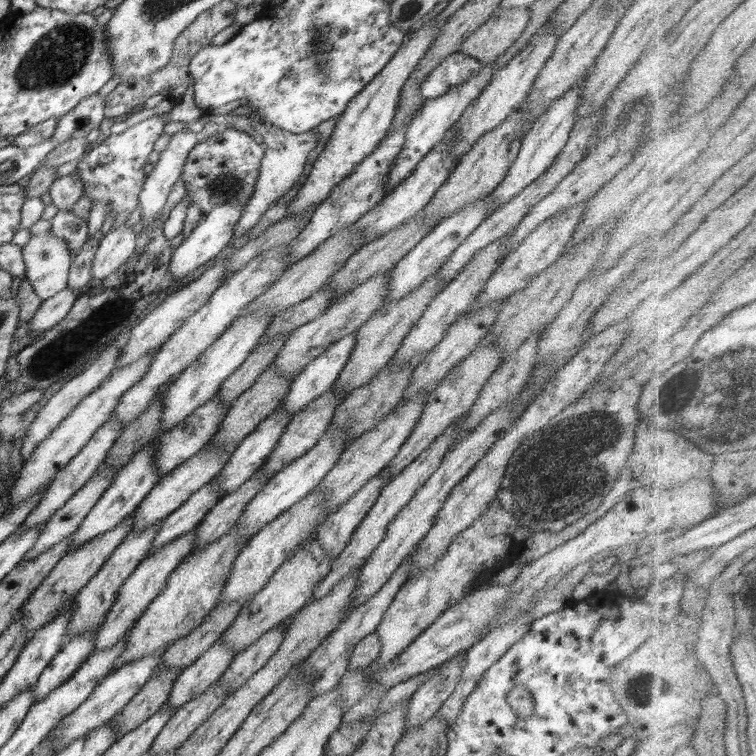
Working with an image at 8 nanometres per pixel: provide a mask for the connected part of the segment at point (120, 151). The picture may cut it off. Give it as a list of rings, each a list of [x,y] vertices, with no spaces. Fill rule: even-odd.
[[[165,114],[154,115],[122,134],[111,134],[103,143],[97,144],[77,164],[77,176],[82,181],[83,196],[87,196],[91,203],[94,200],[106,202],[110,210],[108,218],[116,218],[120,212],[130,212],[132,217],[138,211],[139,192],[144,186],[147,174],[143,169],[149,162],[148,156],[154,148],[154,143],[164,134],[164,127],[168,124]]]

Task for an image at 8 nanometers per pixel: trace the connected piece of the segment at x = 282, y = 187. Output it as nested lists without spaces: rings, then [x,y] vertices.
[[[255,118],[250,120],[250,126],[262,138],[263,142],[260,143],[265,147],[265,153],[261,160],[259,175],[253,193],[249,201],[243,206],[243,211],[236,223],[231,242],[234,242],[239,236],[247,234],[251,228],[254,228],[260,222],[264,212],[272,204],[276,204],[278,198],[284,196],[288,190],[295,186],[294,184],[299,180],[302,172],[304,172],[304,166],[308,162],[308,154],[314,148],[318,148],[318,132],[316,132],[316,127],[309,132],[304,132],[304,134],[294,135],[272,125],[256,122]]]

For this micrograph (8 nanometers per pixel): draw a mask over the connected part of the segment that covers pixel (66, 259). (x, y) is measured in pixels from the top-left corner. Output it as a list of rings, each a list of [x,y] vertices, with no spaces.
[[[49,231],[38,236],[31,235],[22,248],[25,279],[43,301],[67,288],[74,256],[70,254],[66,242]]]

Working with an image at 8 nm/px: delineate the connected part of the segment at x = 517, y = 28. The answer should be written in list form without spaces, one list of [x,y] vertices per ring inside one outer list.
[[[529,8],[497,11],[462,43],[460,51],[480,63],[494,63],[516,44],[531,17]]]

